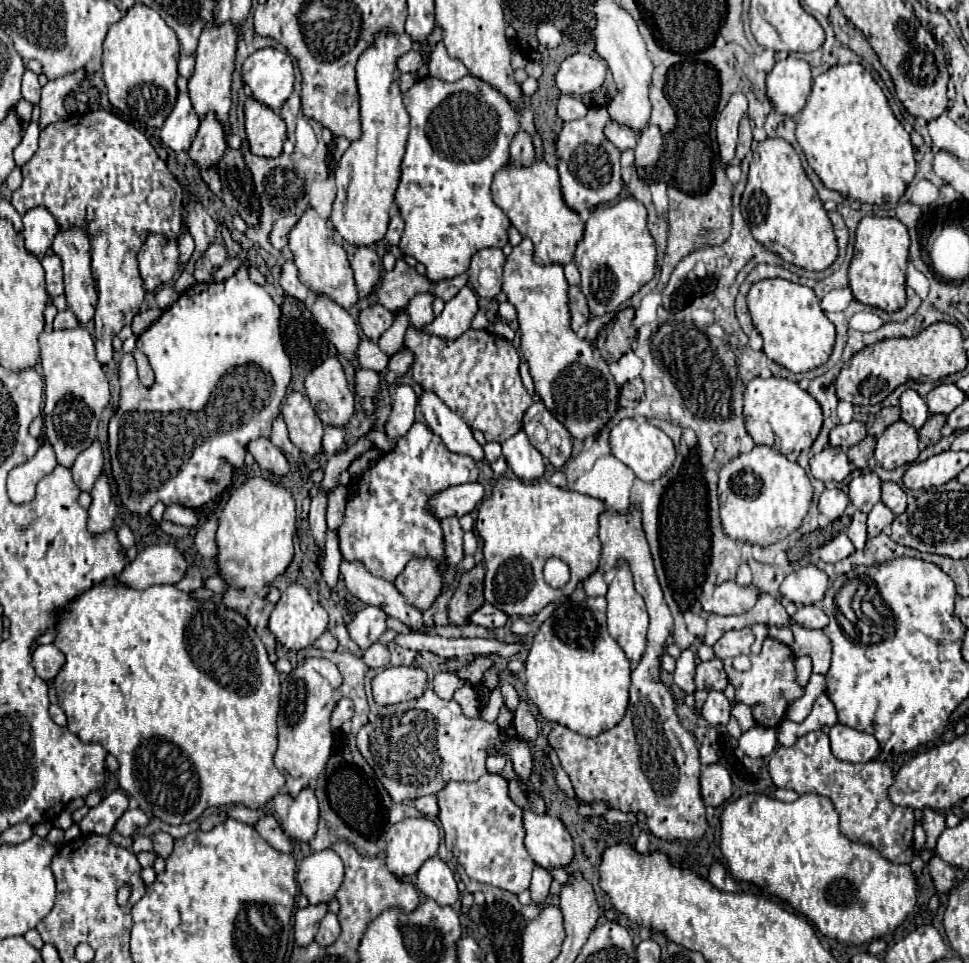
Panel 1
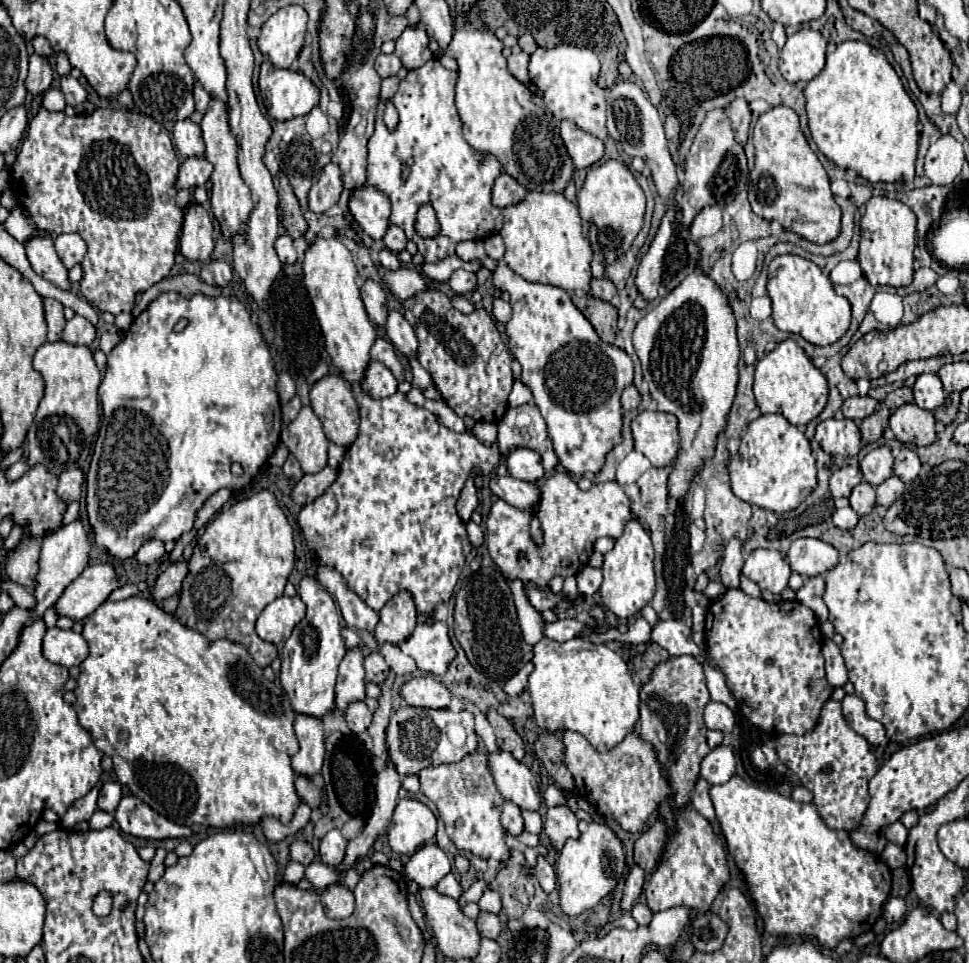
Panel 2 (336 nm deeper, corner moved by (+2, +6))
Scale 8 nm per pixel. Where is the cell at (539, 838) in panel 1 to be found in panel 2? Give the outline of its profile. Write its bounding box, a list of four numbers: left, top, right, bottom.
[488,752,542,812]

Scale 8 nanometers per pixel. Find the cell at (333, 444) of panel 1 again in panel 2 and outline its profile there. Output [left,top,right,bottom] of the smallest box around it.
[328,442,344,468]

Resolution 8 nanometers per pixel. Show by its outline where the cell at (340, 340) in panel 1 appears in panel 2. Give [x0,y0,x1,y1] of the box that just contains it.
[360,360,398,398]

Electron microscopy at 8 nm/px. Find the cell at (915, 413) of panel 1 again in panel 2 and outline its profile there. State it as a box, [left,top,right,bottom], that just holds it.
[912,374,946,412]

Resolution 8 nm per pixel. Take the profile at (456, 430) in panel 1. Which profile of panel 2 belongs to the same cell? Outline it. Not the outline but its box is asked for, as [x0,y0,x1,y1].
[386,312,418,358]

